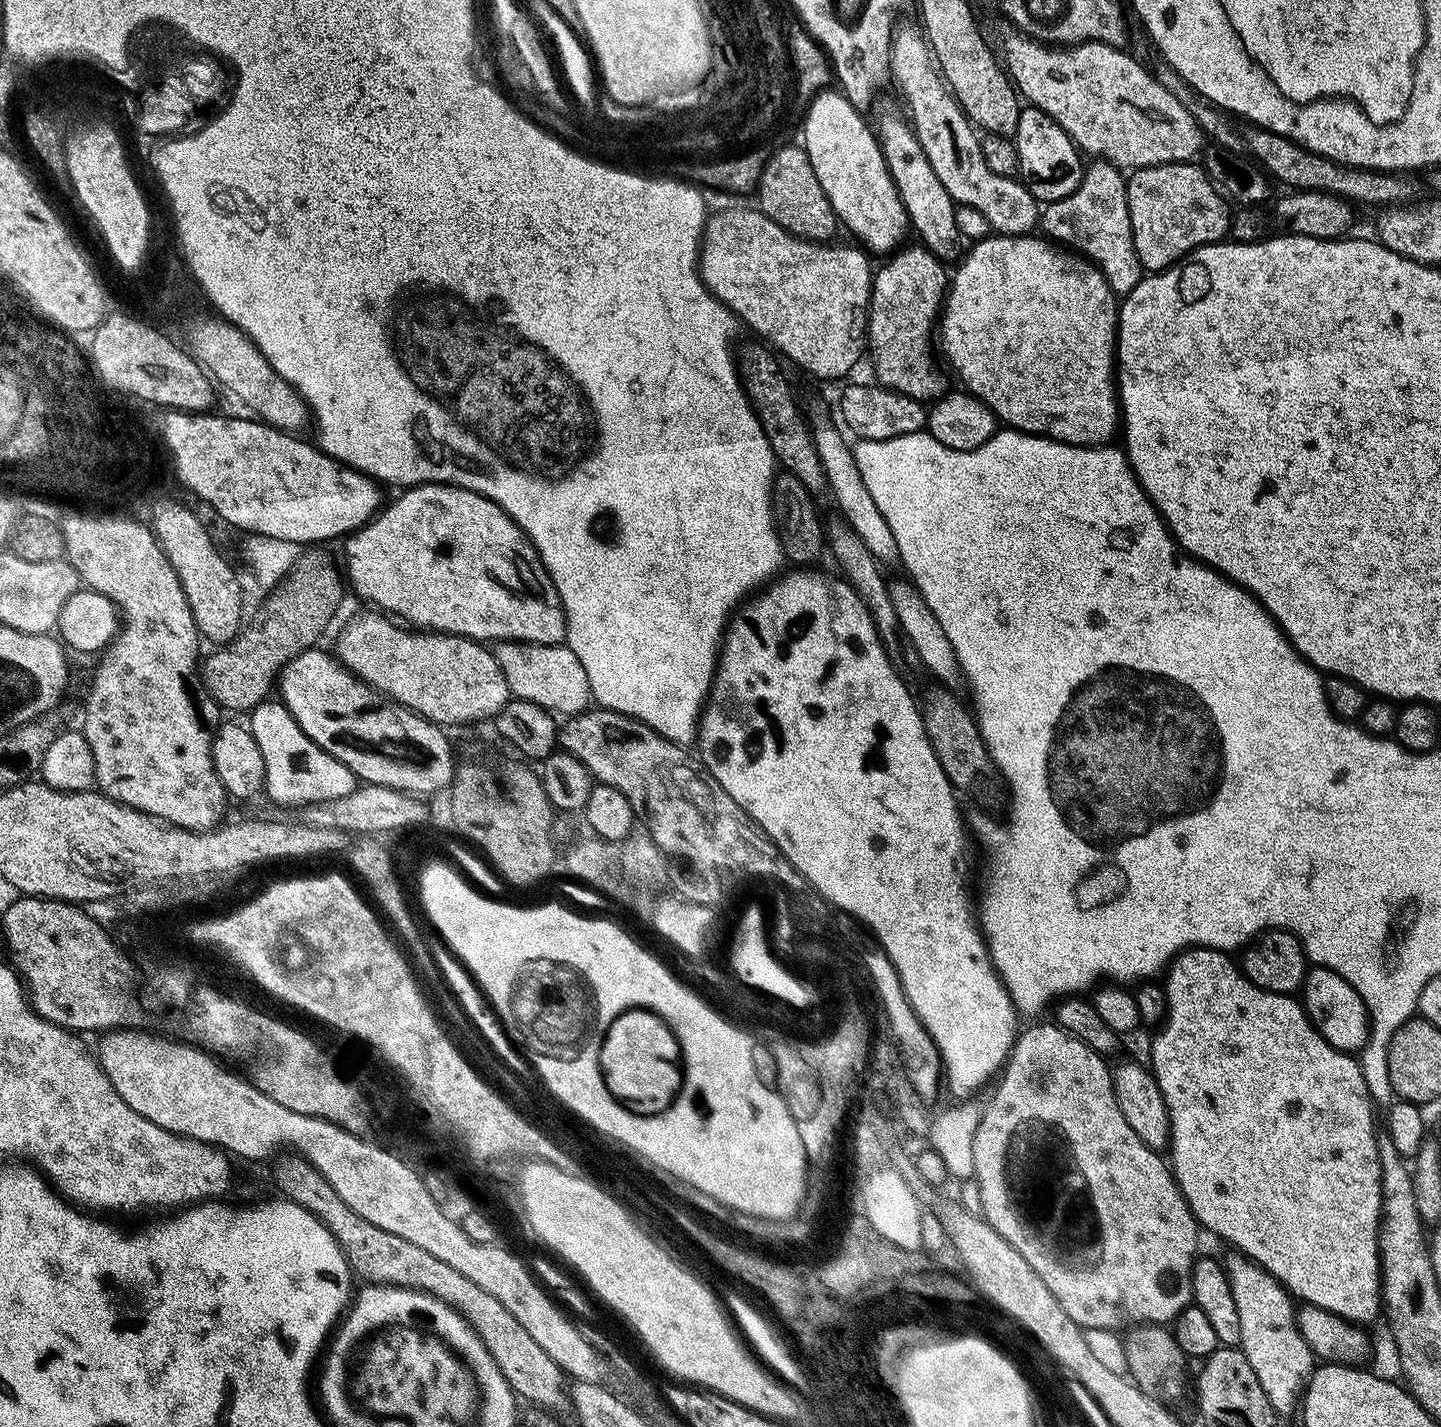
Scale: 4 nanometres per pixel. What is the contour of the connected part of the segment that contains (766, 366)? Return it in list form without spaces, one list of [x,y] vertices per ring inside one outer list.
[[[755,343],[744,344],[741,348],[739,345],[735,361],[740,384],[756,412],[758,422],[766,434],[766,442],[770,442],[779,467],[798,478],[813,498],[819,498],[823,492],[825,495],[829,491],[829,487],[826,470],[822,470],[822,458],[818,458],[818,450],[814,446],[812,429],[808,426],[801,405],[800,408],[796,405],[796,396],[780,369],[781,361],[763,343]]]

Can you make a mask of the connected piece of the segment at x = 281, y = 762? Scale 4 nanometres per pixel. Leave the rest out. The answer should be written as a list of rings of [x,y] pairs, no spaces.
[[[269,698],[250,713],[250,731],[265,759],[264,788],[276,804],[307,806],[349,795],[358,787],[355,774],[328,752],[322,751],[294,722],[288,708],[279,699]]]

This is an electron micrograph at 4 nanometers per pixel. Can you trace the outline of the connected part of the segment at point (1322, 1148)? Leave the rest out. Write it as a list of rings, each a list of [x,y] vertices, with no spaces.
[[[1186,948],[1166,969],[1168,981],[1163,981],[1162,987],[1168,1001],[1168,1011],[1166,1019],[1163,1021],[1160,1033],[1152,1040],[1152,1064],[1150,1071],[1158,1082],[1158,1090],[1166,1102],[1168,1111],[1168,1139],[1170,1141],[1170,1167],[1172,1175],[1176,1178],[1176,1185],[1180,1187],[1180,1193],[1184,1195],[1184,1201],[1188,1203],[1188,1208],[1196,1218],[1197,1225],[1201,1229],[1209,1228],[1216,1236],[1221,1236],[1228,1244],[1233,1244],[1235,1251],[1241,1256],[1246,1256],[1253,1260],[1259,1268],[1265,1268],[1281,1286],[1287,1288],[1289,1293],[1297,1301],[1305,1304],[1313,1304],[1322,1310],[1332,1311],[1342,1319],[1350,1320],[1356,1325],[1368,1326],[1368,1323],[1382,1312],[1382,1297],[1380,1294],[1380,1163],[1378,1162],[1378,1146],[1376,1145],[1377,1125],[1372,1125],[1372,1111],[1374,1105],[1366,1090],[1366,1082],[1362,1078],[1362,1070],[1359,1063],[1349,1053],[1340,1052],[1326,1038],[1322,1038],[1320,1031],[1312,1025],[1304,1012],[1304,1005],[1299,999],[1292,996],[1283,996],[1262,990],[1258,986],[1251,984],[1244,977],[1243,971],[1232,961],[1233,957],[1226,952],[1219,952],[1216,948]]]

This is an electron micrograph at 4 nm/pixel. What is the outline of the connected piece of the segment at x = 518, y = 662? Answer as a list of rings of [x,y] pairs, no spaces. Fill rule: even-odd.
[[[500,642],[495,645],[494,655],[515,699],[536,703],[553,714],[565,712],[563,715],[568,718],[580,715],[589,707],[592,691],[586,670],[582,670],[582,662],[564,644]]]

